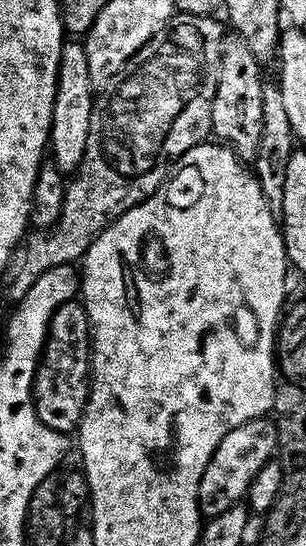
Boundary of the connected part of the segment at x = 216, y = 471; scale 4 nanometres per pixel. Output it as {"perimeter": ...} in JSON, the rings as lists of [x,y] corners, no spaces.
{"perimeter":[[[270,418],[249,419],[247,422],[227,430],[217,445],[199,486],[199,510],[204,516],[220,515],[225,509],[244,502],[251,482],[266,463],[276,458],[279,432]]]}

